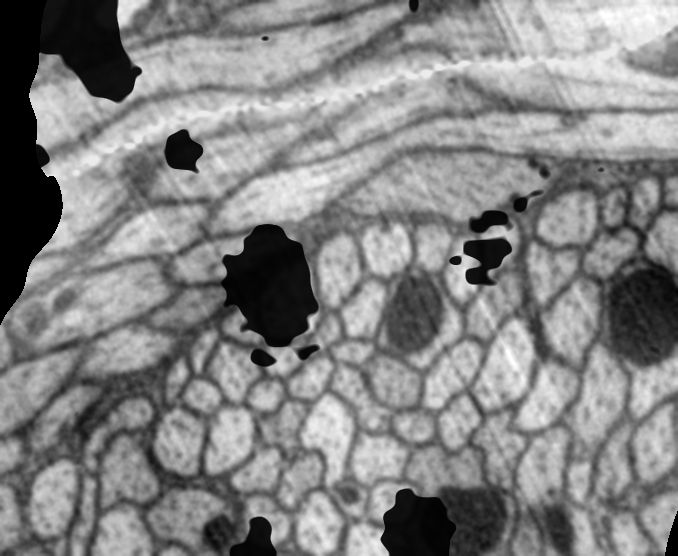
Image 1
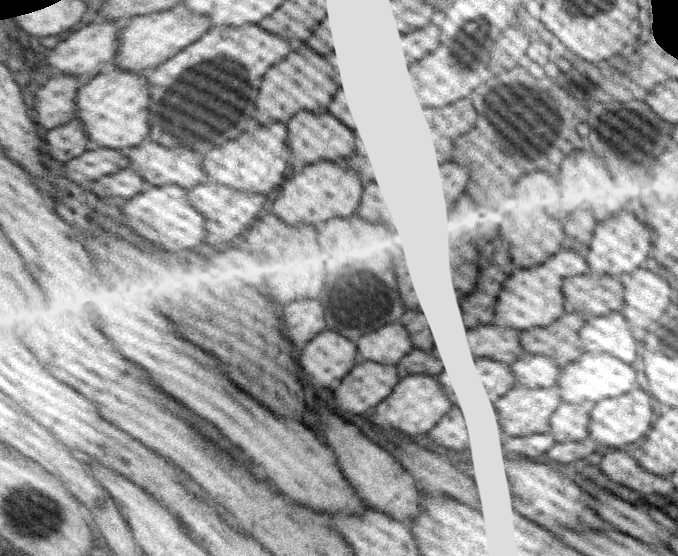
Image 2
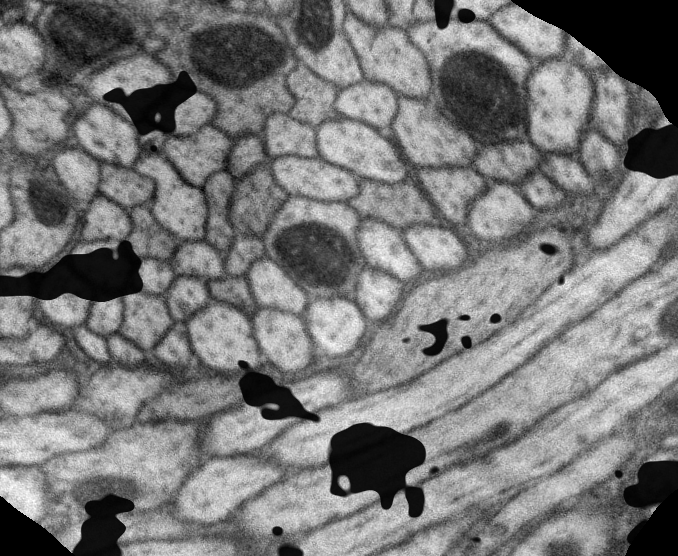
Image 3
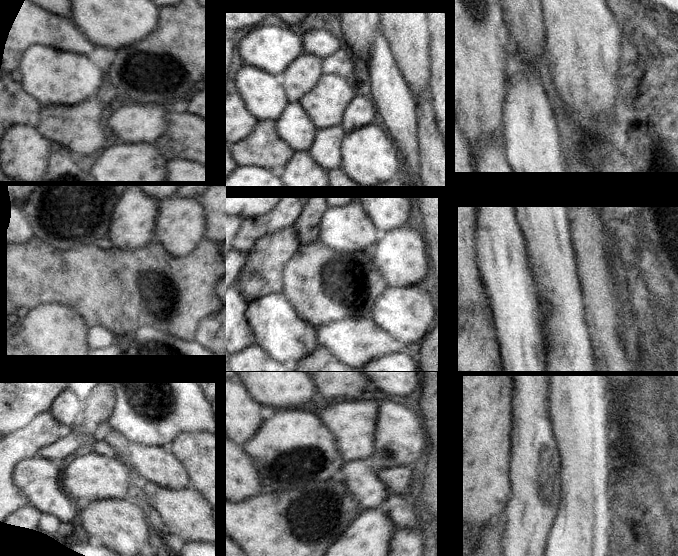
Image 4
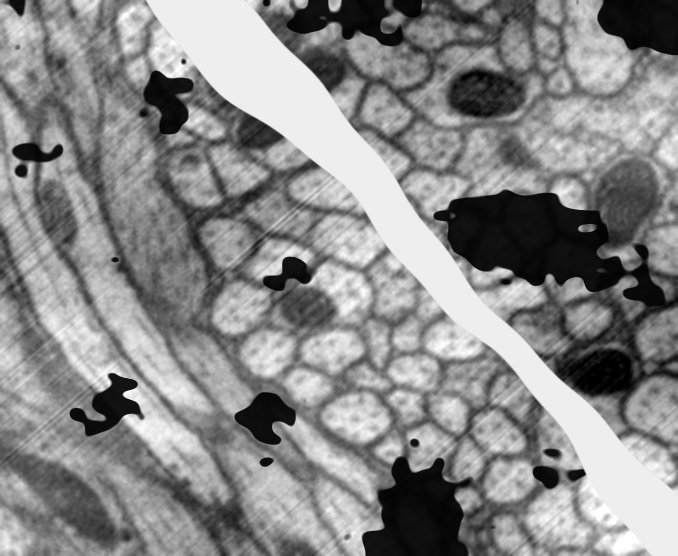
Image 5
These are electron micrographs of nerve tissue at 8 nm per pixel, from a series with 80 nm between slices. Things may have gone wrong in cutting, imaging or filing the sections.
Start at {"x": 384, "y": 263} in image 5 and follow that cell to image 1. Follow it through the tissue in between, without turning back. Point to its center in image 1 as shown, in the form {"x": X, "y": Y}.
{"x": 396, "y": 385}

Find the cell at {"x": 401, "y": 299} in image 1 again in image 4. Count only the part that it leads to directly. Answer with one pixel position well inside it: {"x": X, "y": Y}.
{"x": 324, "y": 285}

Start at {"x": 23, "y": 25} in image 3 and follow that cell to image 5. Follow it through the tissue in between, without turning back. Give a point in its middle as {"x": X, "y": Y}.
{"x": 669, "y": 250}

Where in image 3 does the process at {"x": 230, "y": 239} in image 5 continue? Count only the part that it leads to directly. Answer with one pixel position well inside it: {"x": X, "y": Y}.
{"x": 437, "y": 249}

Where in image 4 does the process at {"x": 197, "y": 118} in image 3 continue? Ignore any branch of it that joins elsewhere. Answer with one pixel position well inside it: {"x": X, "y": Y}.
{"x": 179, "y": 228}

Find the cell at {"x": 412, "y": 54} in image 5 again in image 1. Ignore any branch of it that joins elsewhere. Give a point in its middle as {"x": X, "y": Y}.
{"x": 602, "y": 398}

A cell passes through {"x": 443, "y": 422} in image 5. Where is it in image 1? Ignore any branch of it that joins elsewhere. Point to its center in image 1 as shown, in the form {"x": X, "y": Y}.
{"x": 266, "y": 395}

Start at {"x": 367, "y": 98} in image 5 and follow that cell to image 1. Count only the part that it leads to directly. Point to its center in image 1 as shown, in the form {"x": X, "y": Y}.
{"x": 555, "y": 384}

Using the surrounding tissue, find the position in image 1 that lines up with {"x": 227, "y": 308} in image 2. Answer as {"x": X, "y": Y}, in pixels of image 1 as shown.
{"x": 479, "y": 197}

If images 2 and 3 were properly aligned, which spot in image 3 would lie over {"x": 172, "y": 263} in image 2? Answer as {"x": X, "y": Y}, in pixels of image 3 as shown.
{"x": 497, "y": 262}

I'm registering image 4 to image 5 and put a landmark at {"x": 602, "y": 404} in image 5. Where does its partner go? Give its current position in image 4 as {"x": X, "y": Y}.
{"x": 164, "y": 45}

